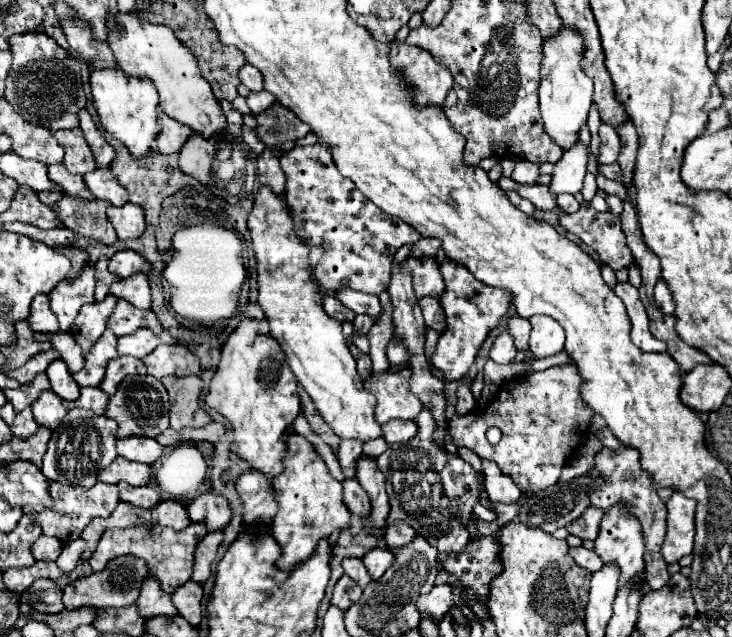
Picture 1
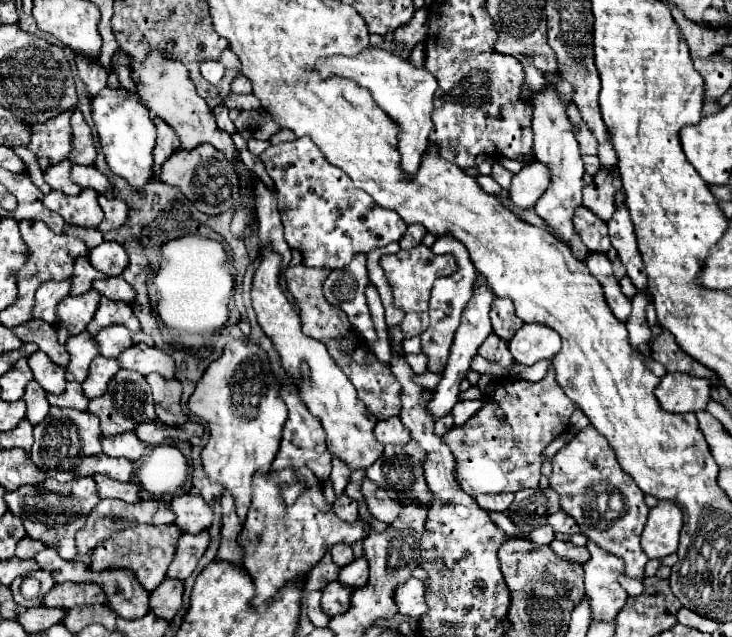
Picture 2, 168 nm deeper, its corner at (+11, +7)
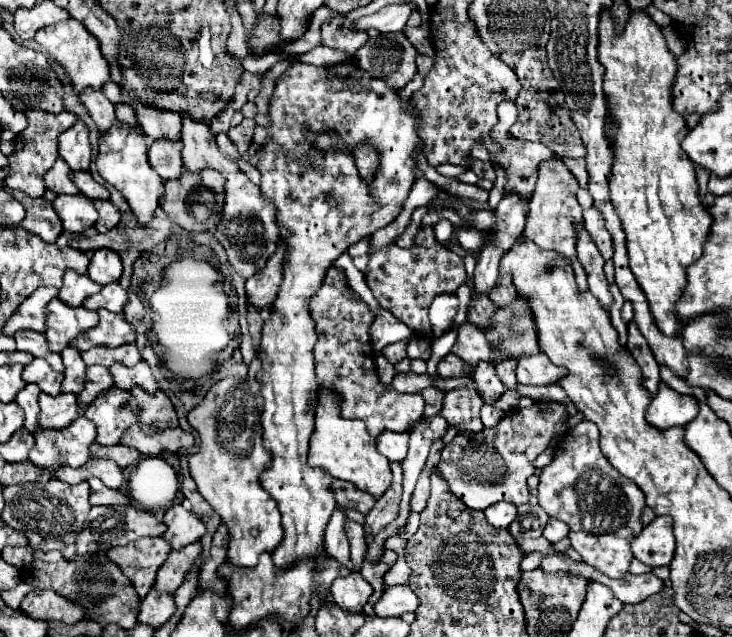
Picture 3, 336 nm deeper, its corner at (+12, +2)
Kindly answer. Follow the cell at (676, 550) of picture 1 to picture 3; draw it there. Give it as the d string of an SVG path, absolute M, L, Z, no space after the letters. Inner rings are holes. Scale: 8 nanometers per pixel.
M656 516L632 542L634 556L648 566L668 566L674 558L672 518Z

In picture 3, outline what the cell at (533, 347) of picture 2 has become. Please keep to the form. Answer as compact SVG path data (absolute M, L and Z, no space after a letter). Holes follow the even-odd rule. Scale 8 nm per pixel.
M544 352L518 360L518 382L520 384L550 384L550 382L558 382L564 374L566 370L552 364Z

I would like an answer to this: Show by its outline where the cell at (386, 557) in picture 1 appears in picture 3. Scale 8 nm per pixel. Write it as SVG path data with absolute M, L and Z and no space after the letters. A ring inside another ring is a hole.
M350 572L348 576L336 578L330 586L334 602L348 612L362 612L362 606L374 592L372 586L362 578L360 572Z

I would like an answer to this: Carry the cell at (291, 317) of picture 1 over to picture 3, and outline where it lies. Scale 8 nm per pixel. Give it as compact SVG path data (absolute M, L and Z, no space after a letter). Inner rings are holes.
M320 388L318 390L318 406L316 406L316 428L310 438L310 466L324 468L338 480L352 482L360 490L366 490L380 498L392 480L390 462L376 450L374 438L368 434L364 422L360 420L348 420L340 416L342 410L342 396L338 392L332 392L332 388Z

